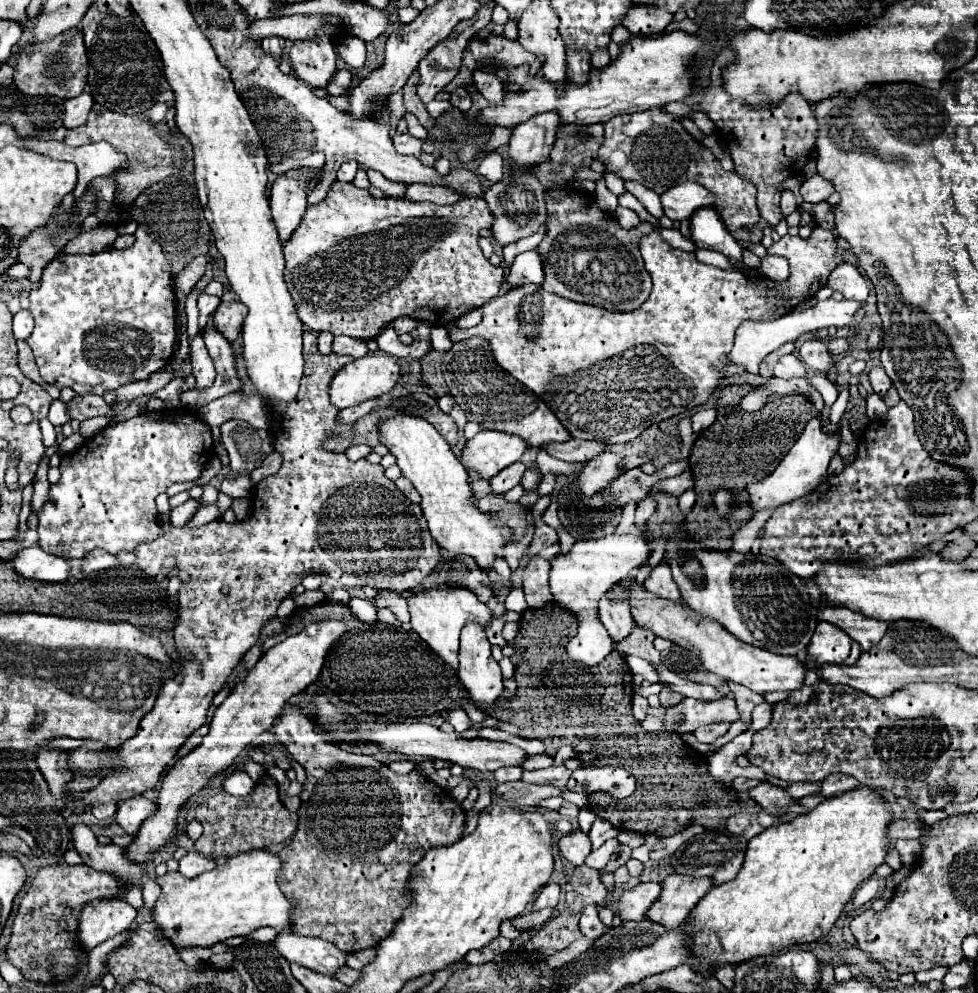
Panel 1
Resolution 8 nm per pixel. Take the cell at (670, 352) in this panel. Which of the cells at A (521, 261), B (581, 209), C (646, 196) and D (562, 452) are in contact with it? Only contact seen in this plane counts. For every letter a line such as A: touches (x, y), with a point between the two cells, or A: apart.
A: touches (526, 283)
B: touches (602, 306)
C: touches (635, 198)
D: touches (591, 439)

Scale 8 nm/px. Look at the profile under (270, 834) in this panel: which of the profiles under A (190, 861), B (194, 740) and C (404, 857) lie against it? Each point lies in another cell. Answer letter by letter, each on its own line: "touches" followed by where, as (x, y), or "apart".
A: touches (206, 856)
B: apart
C: touches (295, 830)

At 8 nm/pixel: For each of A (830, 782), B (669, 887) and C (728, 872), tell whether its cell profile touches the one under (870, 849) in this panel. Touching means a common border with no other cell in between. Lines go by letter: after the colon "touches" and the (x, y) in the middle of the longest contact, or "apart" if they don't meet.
A: touches (845, 791)
B: touches (698, 902)
C: touches (739, 869)

